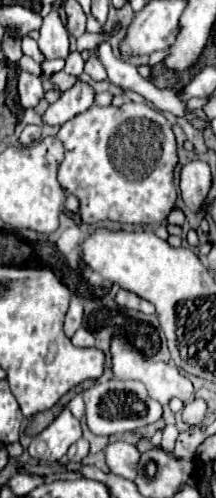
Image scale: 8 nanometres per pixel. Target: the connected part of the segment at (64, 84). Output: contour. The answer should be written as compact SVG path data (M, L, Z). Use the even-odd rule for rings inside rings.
M60 71L60 73L52 75L52 77L50 77L50 81L54 81L54 83L58 85L58 89L68 91L72 85L76 85L76 83L80 81L80 77L72 77L72 75L66 75L64 71Z

